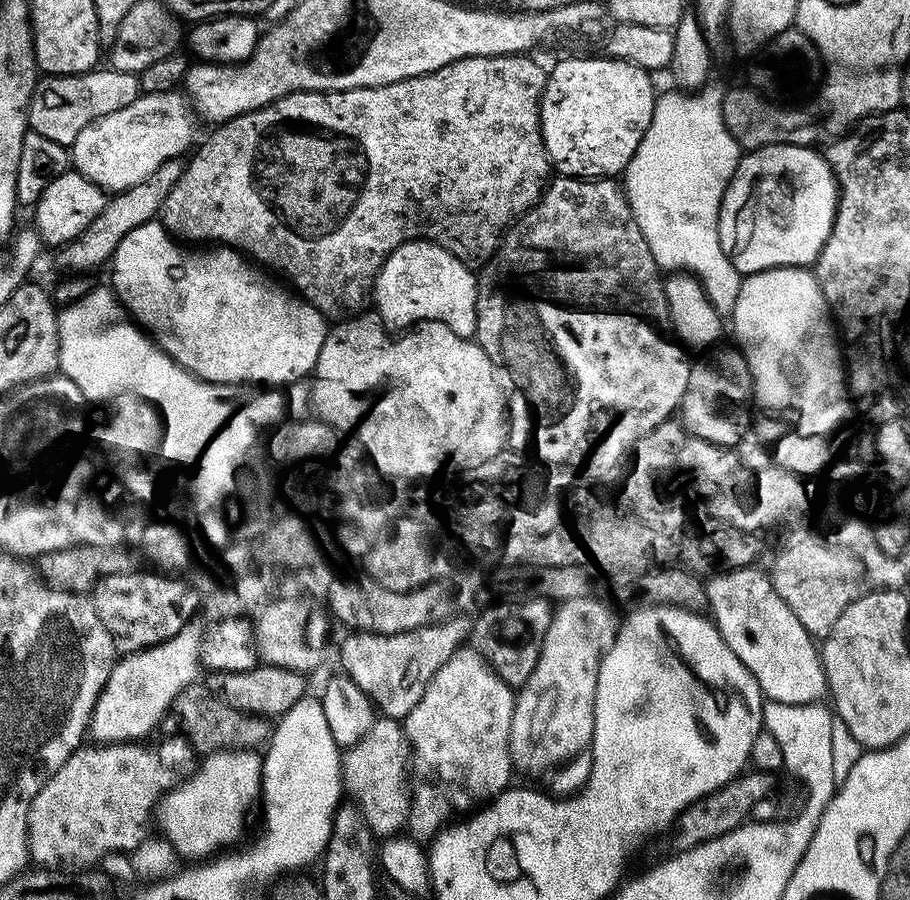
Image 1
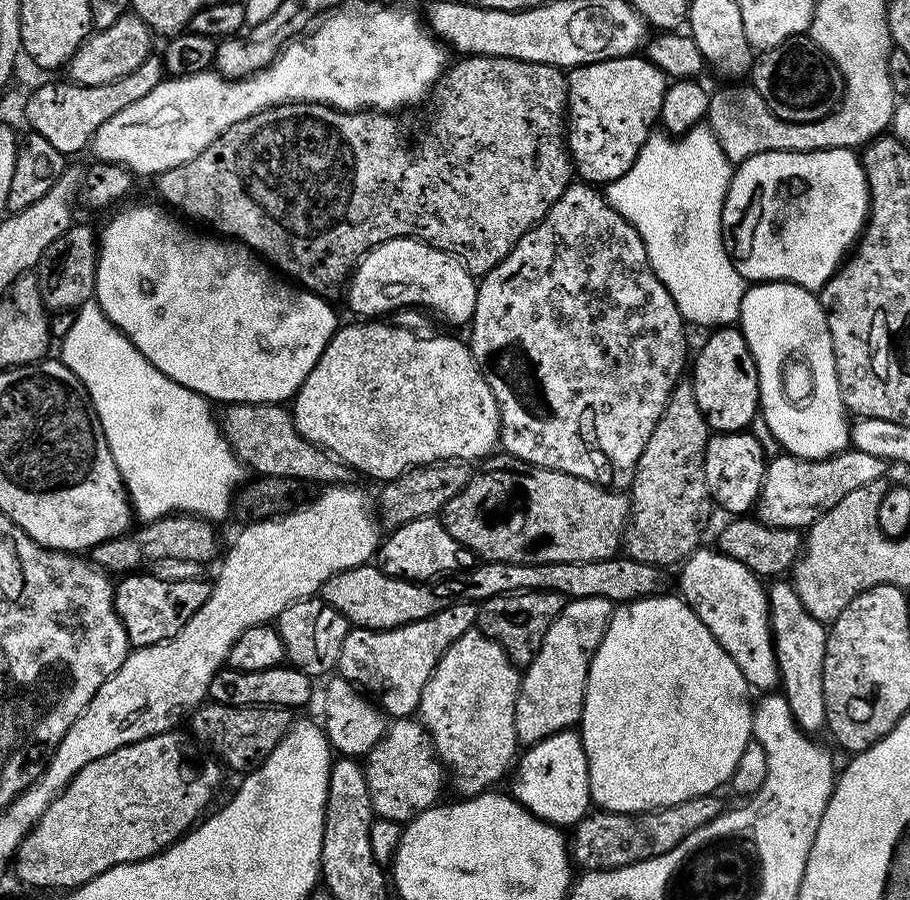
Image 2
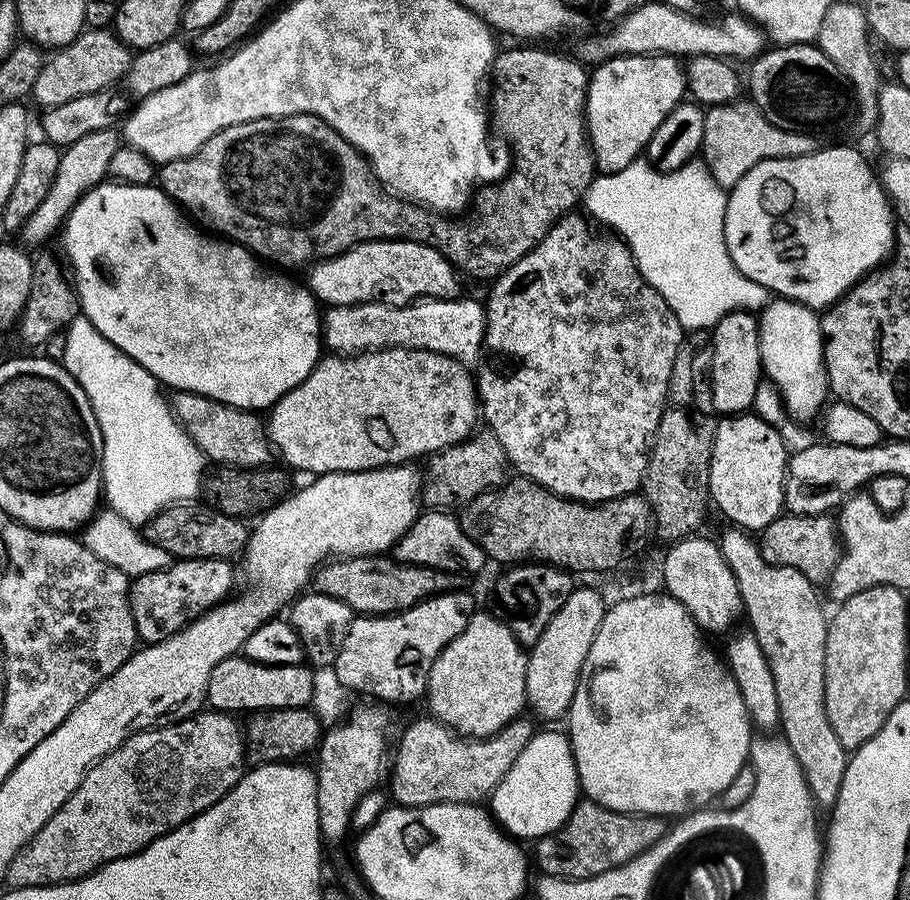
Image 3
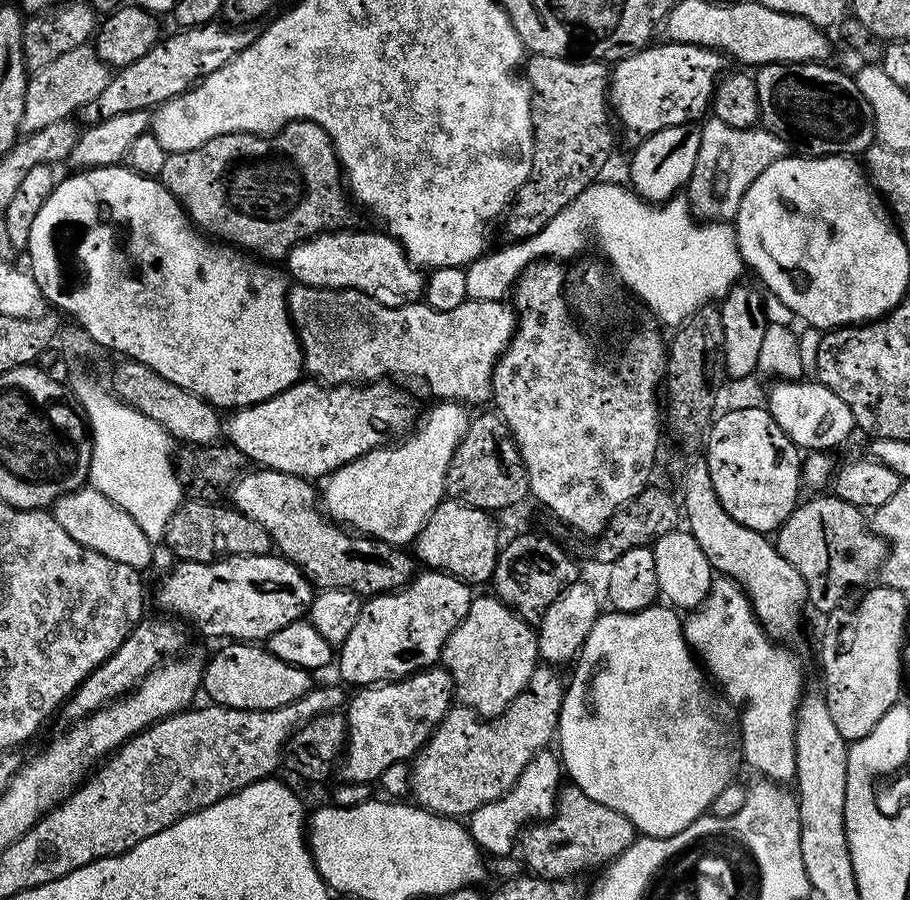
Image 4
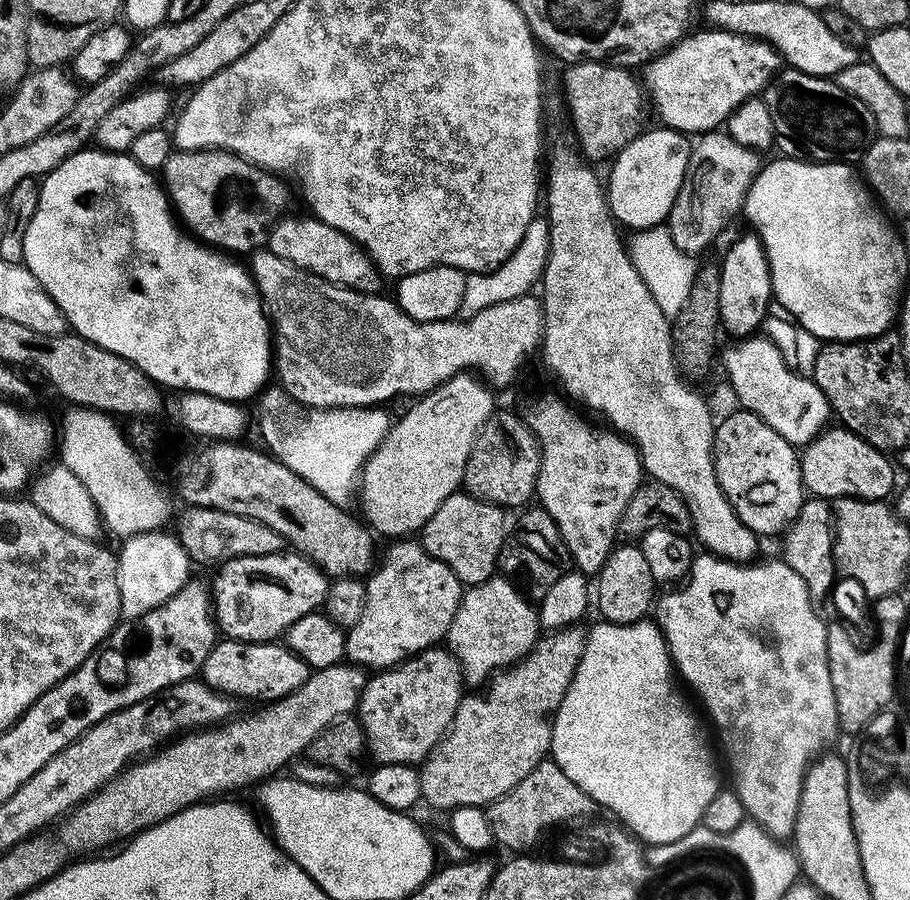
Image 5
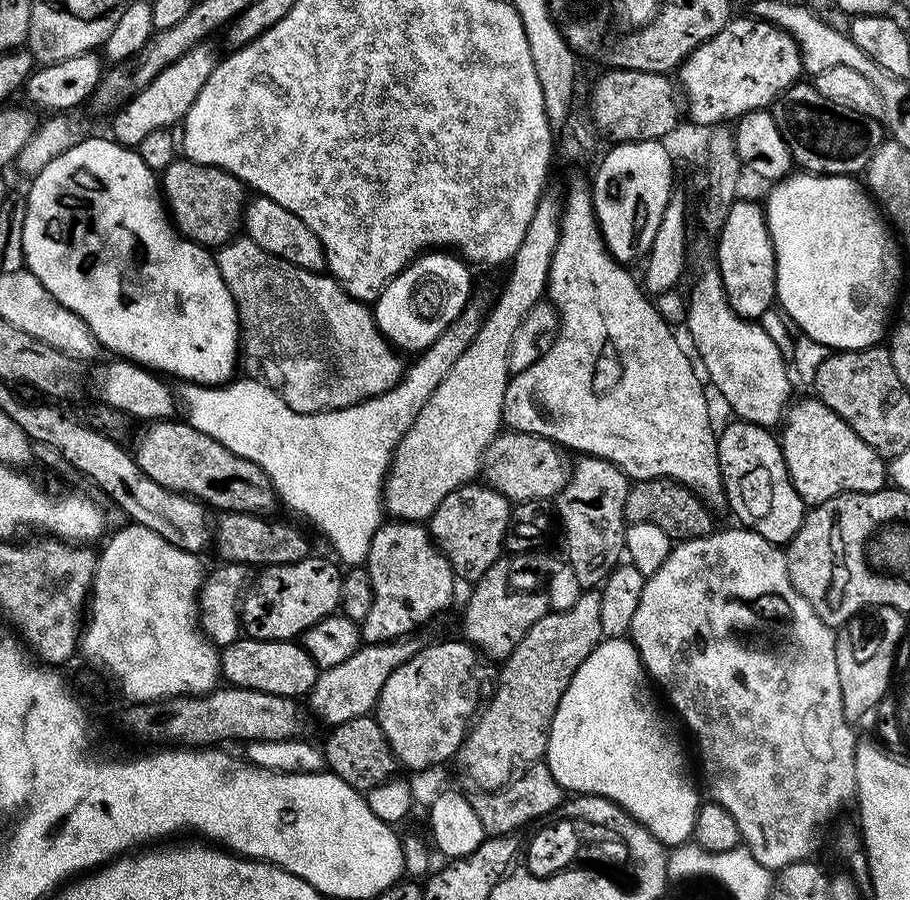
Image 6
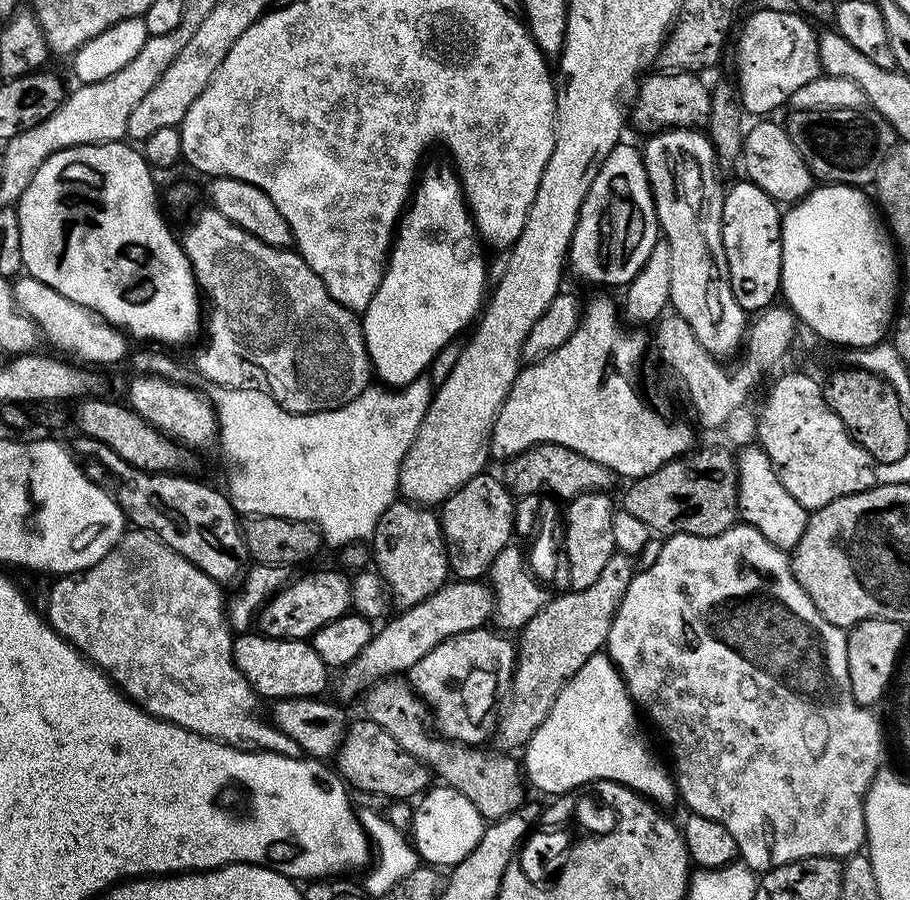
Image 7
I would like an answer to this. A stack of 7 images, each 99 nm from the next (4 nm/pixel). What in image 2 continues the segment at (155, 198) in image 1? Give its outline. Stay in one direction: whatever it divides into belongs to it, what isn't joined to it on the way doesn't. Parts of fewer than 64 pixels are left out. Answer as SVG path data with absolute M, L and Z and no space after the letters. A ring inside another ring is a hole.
M73 223L62 234L50 242L50 250L37 262L34 275L37 278L38 290L41 291L41 302L53 312L75 310L93 299L96 290L96 257L98 255L98 232L88 224Z

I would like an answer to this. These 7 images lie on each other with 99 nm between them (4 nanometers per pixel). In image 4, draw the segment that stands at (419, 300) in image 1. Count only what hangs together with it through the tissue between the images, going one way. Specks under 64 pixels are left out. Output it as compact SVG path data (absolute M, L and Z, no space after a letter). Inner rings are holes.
M333 230L312 236L288 251L287 275L297 284L315 288L356 289L379 304L400 307L417 303L424 293L425 277L421 269L410 263L399 241L387 233Z

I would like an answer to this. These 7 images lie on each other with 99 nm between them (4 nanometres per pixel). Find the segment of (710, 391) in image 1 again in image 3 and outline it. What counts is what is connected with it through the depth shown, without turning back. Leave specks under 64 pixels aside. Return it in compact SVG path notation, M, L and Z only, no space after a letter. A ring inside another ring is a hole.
M731 312L711 329L712 367L710 404L720 414L744 414L754 402L755 391L762 381L762 324L755 312Z

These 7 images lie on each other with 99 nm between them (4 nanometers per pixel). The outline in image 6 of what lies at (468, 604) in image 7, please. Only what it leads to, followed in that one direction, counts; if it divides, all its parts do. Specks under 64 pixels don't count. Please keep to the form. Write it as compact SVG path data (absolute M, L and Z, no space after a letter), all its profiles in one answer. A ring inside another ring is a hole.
M411 635L386 640L382 644L365 643L357 652L350 654L346 662L338 662L338 666L323 669L306 697L307 703L312 703L313 714L327 726L369 715L382 694L382 686L386 686L386 678L390 678L398 666L410 662L410 658L414 658L414 654L420 651L422 644L416 639L415 635Z

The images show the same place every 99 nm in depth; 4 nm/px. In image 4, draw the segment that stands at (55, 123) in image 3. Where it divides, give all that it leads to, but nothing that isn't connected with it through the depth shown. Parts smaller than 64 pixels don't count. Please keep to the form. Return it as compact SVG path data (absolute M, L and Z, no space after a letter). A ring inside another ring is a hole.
M213 22L197 28L173 31L173 36L165 35L156 41L154 47L146 50L146 54L142 54L138 62L130 62L130 66L119 69L106 90L102 90L102 94L98 94L94 102L86 102L86 106L80 109L79 119L84 119L83 123L89 125L114 118L114 114L126 114L126 110L148 112L159 108L167 100L173 100L187 92L205 76L214 74L214 70L222 70L222 66L242 54L242 50L246 50L256 40L258 32L254 29L252 26L225 26L223 23Z

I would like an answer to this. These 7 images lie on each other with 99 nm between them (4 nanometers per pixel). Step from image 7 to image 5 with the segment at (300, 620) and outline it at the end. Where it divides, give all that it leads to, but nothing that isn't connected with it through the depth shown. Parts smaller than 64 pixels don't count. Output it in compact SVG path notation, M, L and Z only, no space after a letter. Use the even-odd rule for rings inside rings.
M295 550L261 556L236 556L233 560L223 561L215 572L216 577L211 577L210 587L216 627L227 639L245 640L251 644L275 641L283 637L288 628L298 622L298 618L323 609L330 583L330 577L317 564L310 562Z

